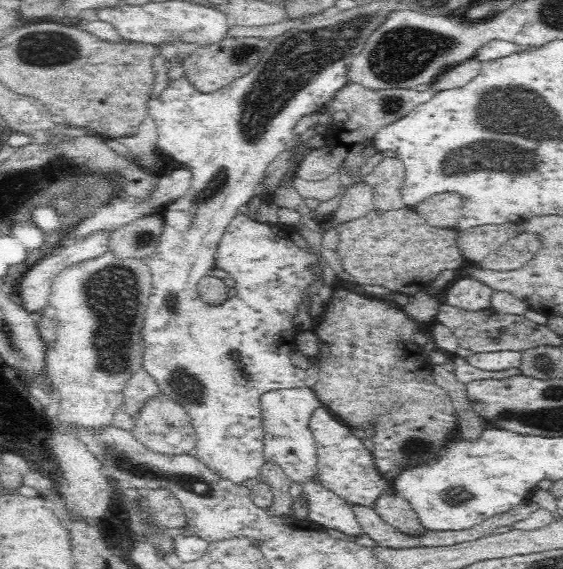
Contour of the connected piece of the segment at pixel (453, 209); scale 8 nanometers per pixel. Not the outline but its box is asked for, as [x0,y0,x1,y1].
[413,193,461,227]

